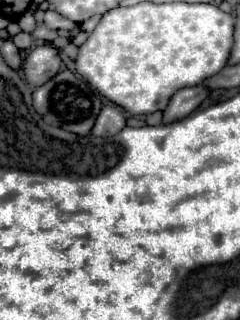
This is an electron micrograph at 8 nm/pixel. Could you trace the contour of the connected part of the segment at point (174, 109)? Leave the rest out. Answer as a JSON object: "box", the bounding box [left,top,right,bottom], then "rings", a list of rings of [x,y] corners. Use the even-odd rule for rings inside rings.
{"box":[164,85,210,123],"rings":[[[204,85],[184,87],[184,89],[176,91],[176,95],[172,95],[168,107],[164,109],[164,123],[188,117],[208,95],[210,95],[210,89]]]}

